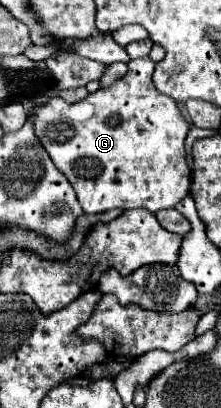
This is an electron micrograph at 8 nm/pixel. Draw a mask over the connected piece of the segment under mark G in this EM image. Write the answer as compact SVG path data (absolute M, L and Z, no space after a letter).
M151 58L131 60L127 74L119 82L89 94L87 102L95 108L89 120L73 122L67 112L69 104L59 96L51 96L31 112L35 136L53 164L67 176L87 214L111 208L147 208L157 212L173 208L189 194L191 170L185 152L189 124L175 100L153 86L153 66Z

